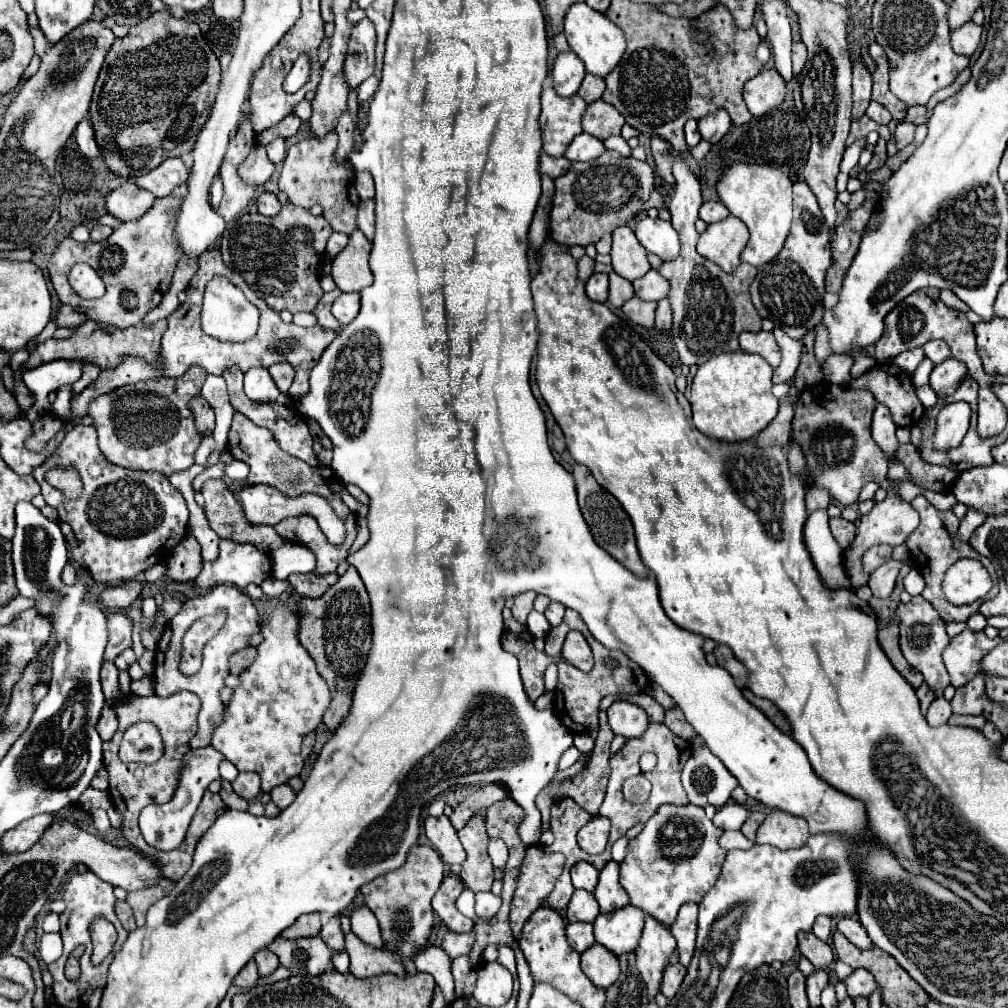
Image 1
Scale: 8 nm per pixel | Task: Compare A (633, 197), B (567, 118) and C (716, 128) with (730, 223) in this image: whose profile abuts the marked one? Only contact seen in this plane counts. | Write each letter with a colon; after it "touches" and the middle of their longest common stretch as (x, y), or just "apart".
A: apart
B: apart
C: apart

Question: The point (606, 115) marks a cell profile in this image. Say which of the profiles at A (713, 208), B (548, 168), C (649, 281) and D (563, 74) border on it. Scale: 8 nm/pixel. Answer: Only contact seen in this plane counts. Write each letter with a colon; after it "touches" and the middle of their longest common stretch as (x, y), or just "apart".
A: apart
B: apart
C: apart
D: apart

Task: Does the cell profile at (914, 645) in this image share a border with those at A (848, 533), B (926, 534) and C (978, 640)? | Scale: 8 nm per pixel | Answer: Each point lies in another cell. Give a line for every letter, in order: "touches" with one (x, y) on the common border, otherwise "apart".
A: apart
B: touches (934, 607)
C: touches (944, 662)

